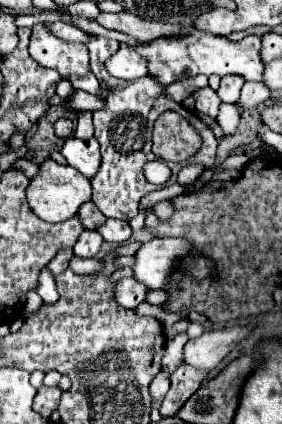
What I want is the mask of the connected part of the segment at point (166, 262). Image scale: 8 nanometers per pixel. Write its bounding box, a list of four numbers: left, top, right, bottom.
[133,238,189,288]

